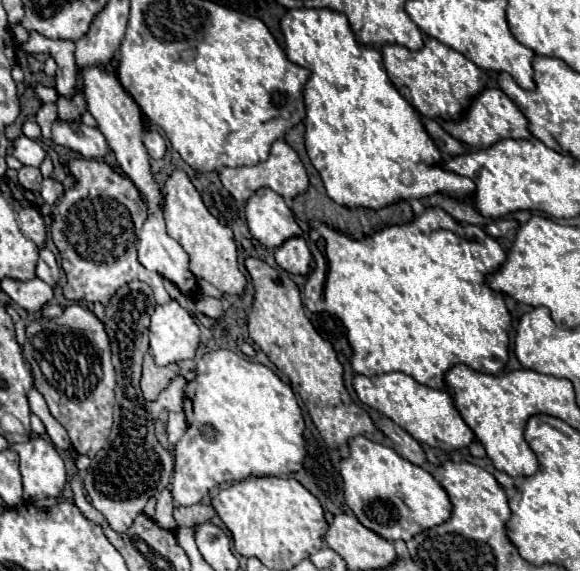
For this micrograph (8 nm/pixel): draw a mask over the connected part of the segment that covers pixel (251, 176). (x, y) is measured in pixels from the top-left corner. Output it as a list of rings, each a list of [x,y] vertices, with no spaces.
[[[277,140],[273,146],[271,146],[271,152],[269,152],[269,158],[261,164],[255,164],[255,166],[237,166],[237,168],[223,168],[219,170],[219,178],[221,178],[221,184],[225,186],[225,190],[239,202],[245,202],[255,190],[259,188],[271,188],[273,192],[277,192],[279,196],[283,198],[293,198],[297,194],[303,194],[309,186],[309,178],[307,178],[307,172],[297,156],[297,152],[285,144],[285,140]]]

